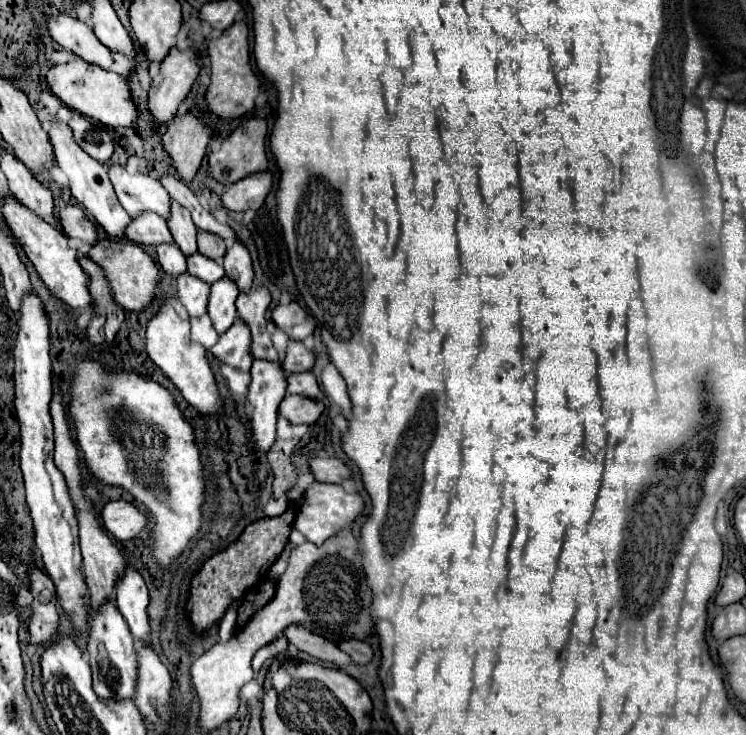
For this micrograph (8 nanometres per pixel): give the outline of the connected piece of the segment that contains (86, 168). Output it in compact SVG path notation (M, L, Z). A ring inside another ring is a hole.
M50 117L50 131L48 131L48 135L50 135L50 141L54 145L56 163L66 173L66 177L70 181L70 191L76 197L76 201L88 211L88 215L100 227L104 227L104 231L108 235L124 237L124 227L130 223L130 215L124 211L124 207L116 199L114 187L112 187L108 175L106 175L106 167L102 163L98 163L96 159L92 159L78 143L74 143L70 127L66 123L60 123L56 117Z

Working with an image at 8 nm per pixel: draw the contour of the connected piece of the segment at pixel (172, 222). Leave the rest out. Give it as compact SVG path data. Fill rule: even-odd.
M174 199L170 201L170 219L166 223L168 223L168 229L172 231L174 243L184 251L184 255L192 255L198 251L196 225L192 223L188 211L184 211L184 207L180 207Z

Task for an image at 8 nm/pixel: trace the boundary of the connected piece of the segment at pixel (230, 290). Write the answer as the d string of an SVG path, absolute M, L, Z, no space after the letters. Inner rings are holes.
M226 275L210 285L210 299L208 299L208 315L216 327L216 331L222 335L234 321L236 321L236 297L238 287L228 279Z

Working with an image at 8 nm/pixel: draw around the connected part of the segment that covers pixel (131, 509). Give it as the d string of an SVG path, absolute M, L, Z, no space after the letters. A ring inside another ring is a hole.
M128 501L106 503L102 513L102 523L118 541L136 537L146 527L146 517Z

